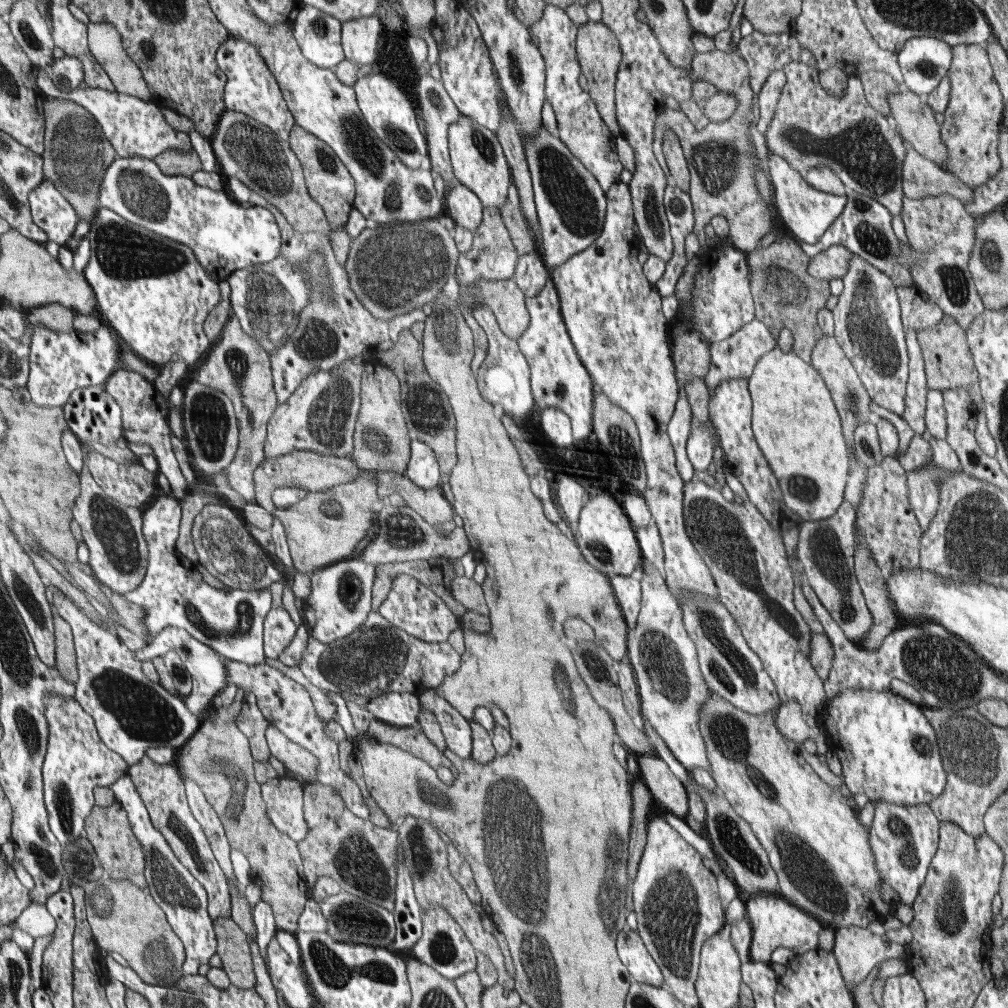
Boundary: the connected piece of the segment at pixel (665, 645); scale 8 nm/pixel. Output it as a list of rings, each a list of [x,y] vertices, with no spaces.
[[[644,558],[640,571],[641,609],[636,626],[628,629],[626,654],[639,688],[641,714],[650,721],[685,769],[703,768],[710,772],[706,743],[699,727],[701,708],[706,704],[710,690],[701,672],[697,645],[686,632],[681,604],[673,596],[659,568]]]

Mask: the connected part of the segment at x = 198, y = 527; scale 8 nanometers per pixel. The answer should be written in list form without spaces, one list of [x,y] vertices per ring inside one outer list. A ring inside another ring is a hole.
[[[220,503],[204,507],[193,524],[192,544],[199,556],[198,564],[204,565],[210,574],[219,578],[230,589],[260,591],[269,588],[272,582],[280,582],[280,580],[286,585],[286,573],[282,573],[282,568],[278,568],[278,560],[274,560],[274,556],[270,556],[270,552],[252,536],[250,526],[239,508]]]

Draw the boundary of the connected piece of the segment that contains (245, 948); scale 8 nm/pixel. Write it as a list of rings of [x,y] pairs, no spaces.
[[[231,918],[213,922],[217,939],[217,953],[231,984],[238,988],[253,988],[256,977],[252,954],[245,932]]]

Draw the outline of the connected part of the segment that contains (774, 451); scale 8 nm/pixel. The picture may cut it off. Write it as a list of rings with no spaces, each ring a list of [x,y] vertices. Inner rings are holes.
[[[778,346],[762,355],[749,378],[749,392],[754,392],[754,437],[762,444],[762,452],[778,472],[784,502],[801,522],[822,520],[832,516],[845,500],[849,478],[849,448],[840,428],[840,415],[820,373],[794,351],[782,352]]]

